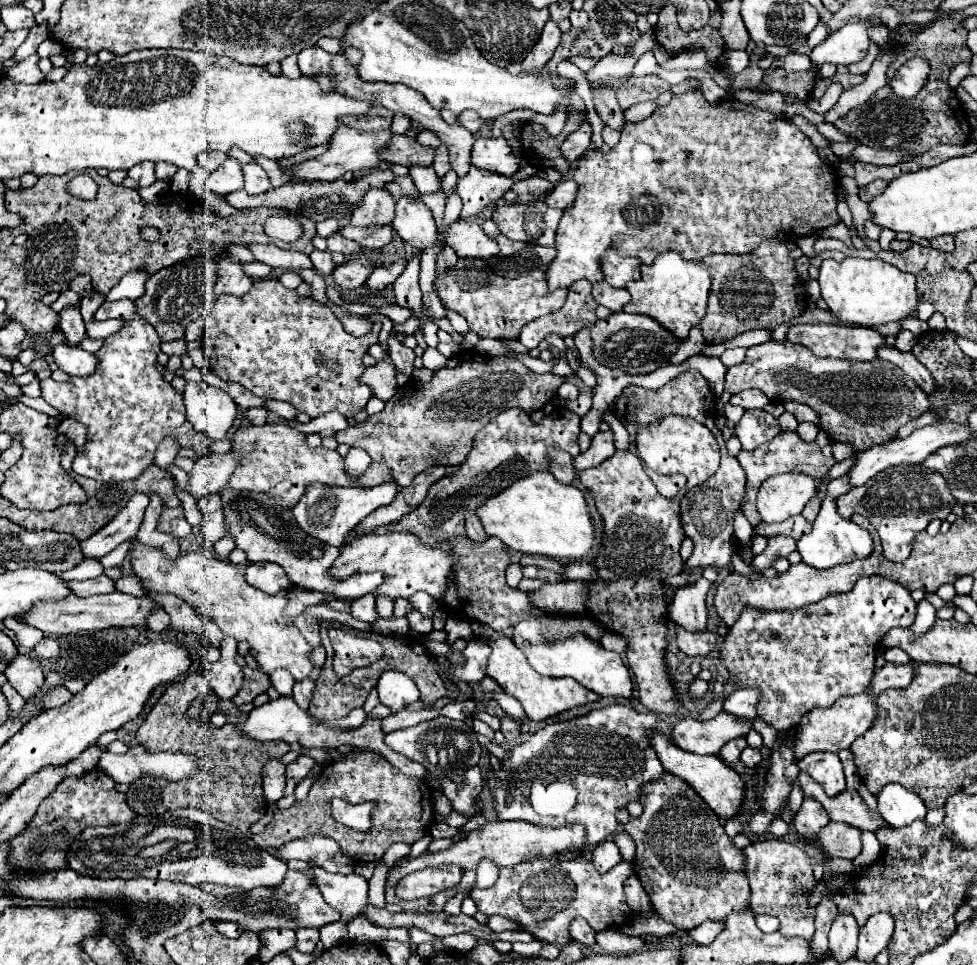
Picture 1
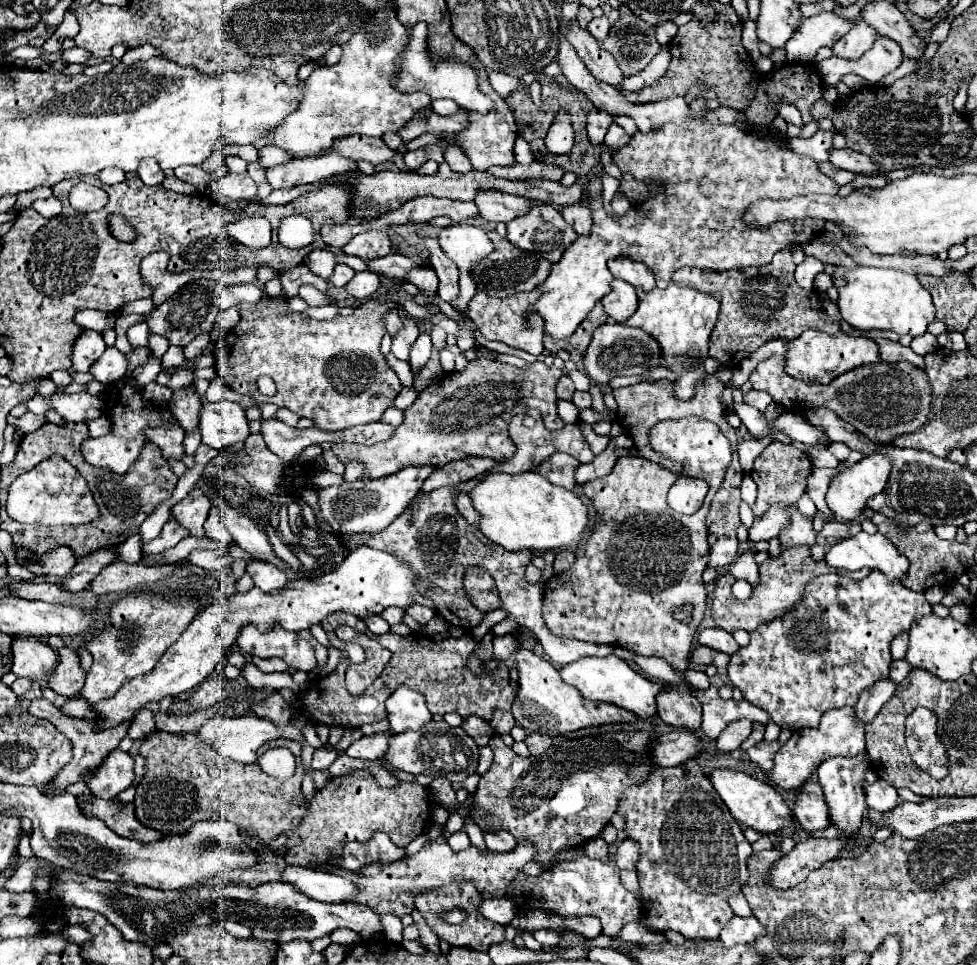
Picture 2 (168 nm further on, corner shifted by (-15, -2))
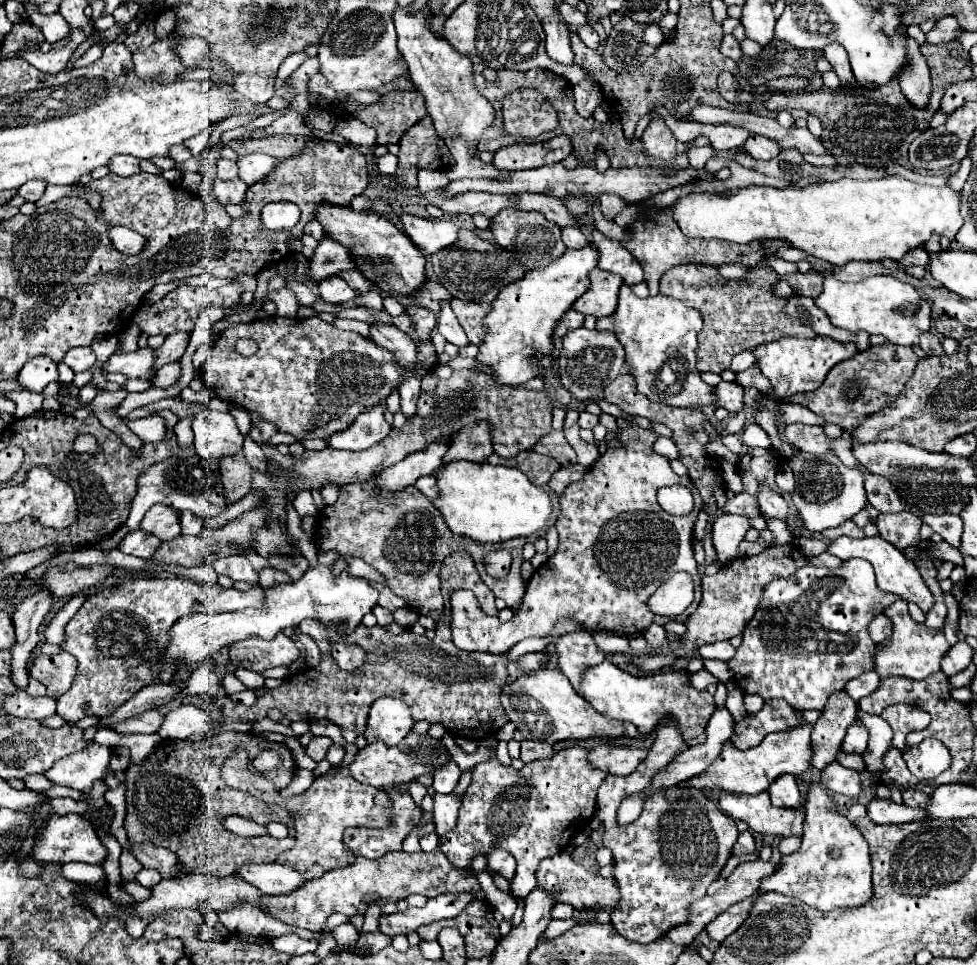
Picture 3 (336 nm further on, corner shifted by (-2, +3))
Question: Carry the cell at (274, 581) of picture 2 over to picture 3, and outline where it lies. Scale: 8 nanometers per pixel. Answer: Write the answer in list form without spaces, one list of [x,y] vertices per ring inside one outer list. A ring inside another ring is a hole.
[[[232,555],[232,557],[222,557],[216,559],[212,563],[212,569],[218,575],[228,575],[234,581],[250,581],[250,583],[258,583],[258,573],[252,569],[252,565],[248,563],[246,557],[242,555]]]

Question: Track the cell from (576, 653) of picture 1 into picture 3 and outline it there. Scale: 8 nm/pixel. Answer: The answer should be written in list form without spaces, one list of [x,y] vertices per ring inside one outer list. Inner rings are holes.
[[[604,661],[596,667],[586,669],[584,681],[580,685],[580,695],[604,717],[616,721],[634,723],[636,729],[646,735],[654,731],[664,717],[672,717],[680,731],[682,739],[688,745],[700,745],[706,741],[706,725],[716,705],[708,691],[698,691],[690,685],[686,669],[674,673],[654,673],[646,677],[634,677],[626,671],[620,671],[614,663]]]

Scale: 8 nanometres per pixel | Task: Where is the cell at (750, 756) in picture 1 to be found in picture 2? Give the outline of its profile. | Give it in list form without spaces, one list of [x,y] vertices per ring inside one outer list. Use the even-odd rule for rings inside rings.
[[[761,742],[757,744],[755,748],[749,748],[747,750],[747,756],[751,758],[753,764],[757,764],[759,768],[763,770],[771,770],[773,768],[773,756],[777,752],[777,744],[767,744],[767,742]]]

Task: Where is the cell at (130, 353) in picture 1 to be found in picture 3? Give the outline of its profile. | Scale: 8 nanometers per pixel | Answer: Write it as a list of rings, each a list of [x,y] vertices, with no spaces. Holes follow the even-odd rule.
[[[78,435],[78,439],[74,441],[74,449],[82,451],[82,453],[94,453],[98,447],[94,443],[94,437],[90,437],[90,435]]]

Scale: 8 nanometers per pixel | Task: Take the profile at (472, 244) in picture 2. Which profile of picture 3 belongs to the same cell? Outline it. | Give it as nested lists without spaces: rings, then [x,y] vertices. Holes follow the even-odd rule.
[[[400,215],[400,225],[412,243],[428,257],[458,239],[458,227],[452,221],[434,221],[414,215]]]

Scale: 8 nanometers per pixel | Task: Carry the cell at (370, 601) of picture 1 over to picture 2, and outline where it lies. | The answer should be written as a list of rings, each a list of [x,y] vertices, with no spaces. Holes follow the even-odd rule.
[[[385,608],[385,610],[381,612],[381,618],[387,620],[391,626],[393,626],[393,624],[399,624],[399,622],[403,620],[403,616],[405,616],[405,610],[401,610],[401,608]]]

